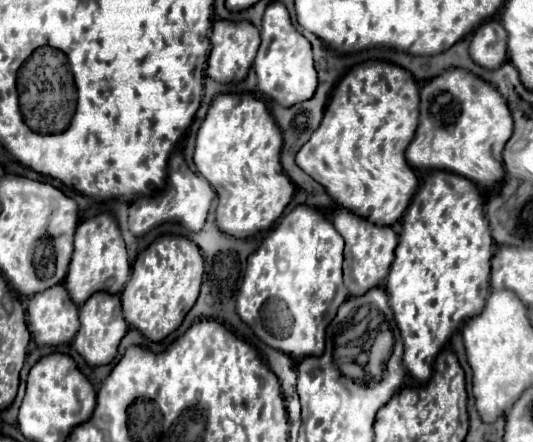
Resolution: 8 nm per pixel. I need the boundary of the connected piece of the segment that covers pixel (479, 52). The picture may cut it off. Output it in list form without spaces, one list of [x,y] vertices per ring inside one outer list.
[[[498,20],[480,24],[470,42],[470,56],[484,68],[498,68],[506,60],[506,30]]]

